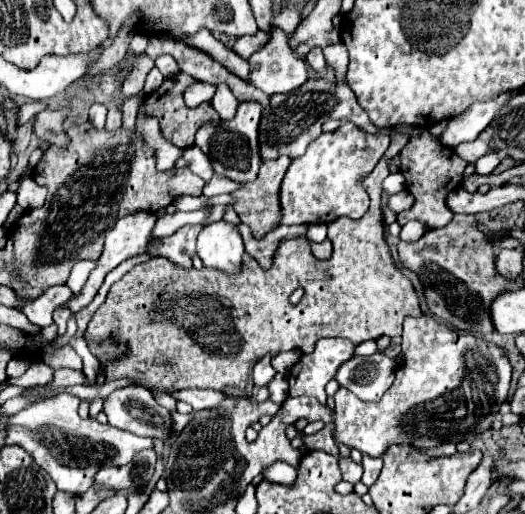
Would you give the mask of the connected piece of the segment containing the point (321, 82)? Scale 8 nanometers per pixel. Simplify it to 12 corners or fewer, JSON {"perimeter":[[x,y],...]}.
{"perimeter":[[336,79],[270,97],[260,159],[298,159],[328,119],[380,129]]}

